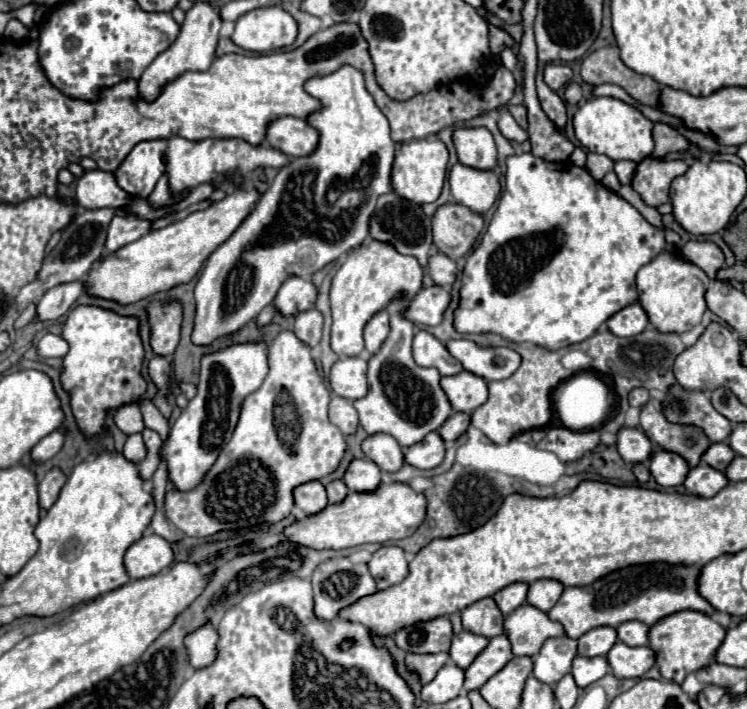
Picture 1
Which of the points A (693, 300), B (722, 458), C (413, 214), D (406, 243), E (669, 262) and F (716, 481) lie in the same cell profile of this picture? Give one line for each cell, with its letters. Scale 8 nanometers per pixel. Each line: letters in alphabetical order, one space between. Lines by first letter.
A E
B
C D
F

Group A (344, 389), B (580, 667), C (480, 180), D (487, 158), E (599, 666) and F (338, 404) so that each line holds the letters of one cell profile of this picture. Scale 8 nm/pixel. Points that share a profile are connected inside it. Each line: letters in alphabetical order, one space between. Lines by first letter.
A
B E
C
D
F

